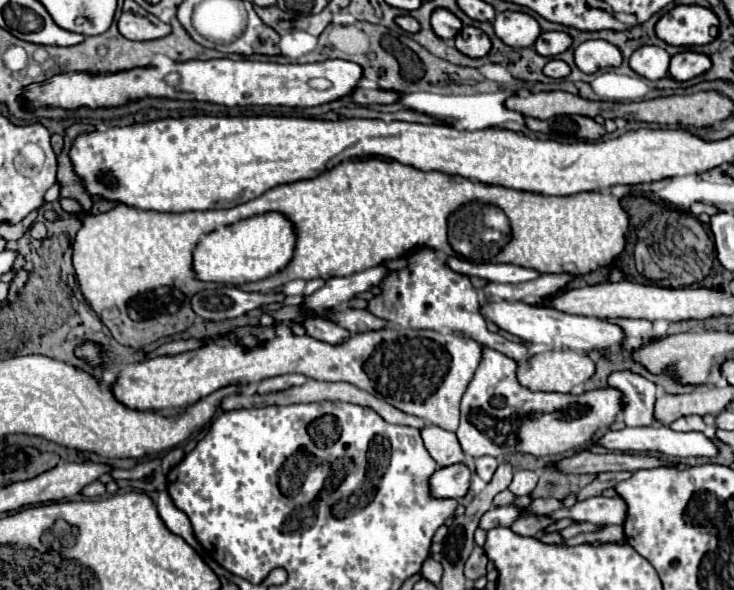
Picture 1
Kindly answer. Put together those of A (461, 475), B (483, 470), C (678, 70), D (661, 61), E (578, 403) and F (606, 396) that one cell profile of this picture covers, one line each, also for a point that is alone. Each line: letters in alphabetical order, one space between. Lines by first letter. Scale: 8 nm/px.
A
B
C
D
E F

